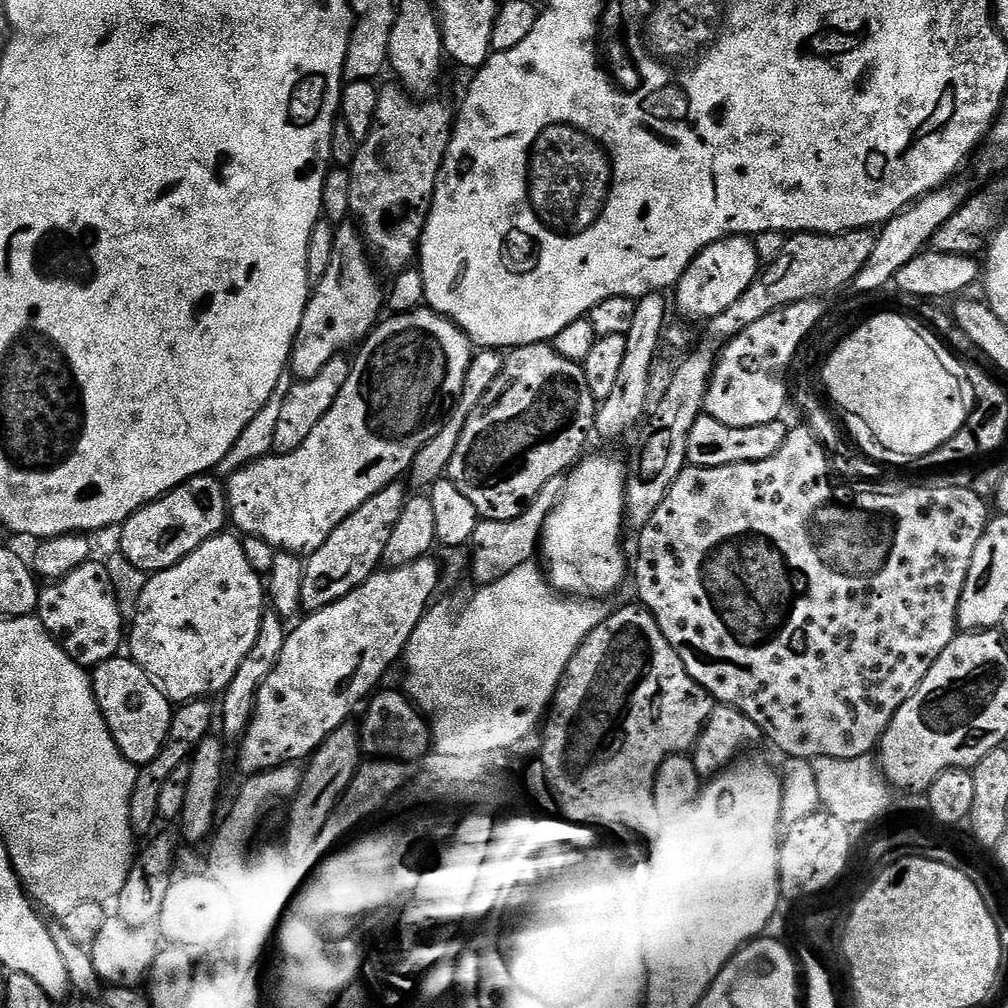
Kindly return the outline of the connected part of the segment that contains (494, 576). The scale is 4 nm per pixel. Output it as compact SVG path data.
M555 476L538 490L534 499L529 500L528 507L523 514L513 520L481 520L476 525L470 541L470 576L477 581L477 585L483 586L510 574L518 566L529 563L537 555L540 532L544 529L546 518L550 510L560 500L564 493L566 480L564 476Z

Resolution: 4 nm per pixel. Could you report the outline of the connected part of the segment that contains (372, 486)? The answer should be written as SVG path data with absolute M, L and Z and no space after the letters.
M427 306L389 317L381 319L359 345L350 378L334 398L334 406L298 450L263 456L227 477L228 514L244 536L262 538L282 552L311 554L366 498L393 483L399 472L407 473L424 443L436 435L438 421L462 392L474 345L457 324Z

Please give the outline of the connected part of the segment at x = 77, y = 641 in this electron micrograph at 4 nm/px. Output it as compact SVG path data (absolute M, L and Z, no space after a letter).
M89 559L88 563L70 570L60 580L45 583L40 590L36 612L42 626L86 670L111 660L121 651L126 640L126 622L118 610L114 586L110 582L107 563Z

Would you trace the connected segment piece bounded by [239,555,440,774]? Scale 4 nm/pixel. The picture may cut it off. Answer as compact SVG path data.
M431 555L418 558L409 564L398 564L395 566L385 567L383 570L377 570L372 573L370 578L366 578L366 582L362 582L350 594L343 596L338 602L334 602L330 606L320 608L317 612L309 612L303 618L304 621L297 626L296 629L289 631L284 638L282 652L278 658L276 665L270 670L268 677L262 682L260 689L256 694L256 704L252 711L252 718L248 723L248 728L239 737L240 740L240 768L244 774L255 774L258 772L267 772L270 768L278 768L285 761L304 762L315 752L316 747L327 738L334 730L338 729L348 719L348 715L352 712L352 704L367 701L369 697L377 691L380 679L387 674L392 668L392 663L399 661L404 655L404 647L408 645L410 634L414 634L414 626L418 626L418 622L424 617L430 605L433 603L432 595L438 592L440 588L440 566L439 563Z

